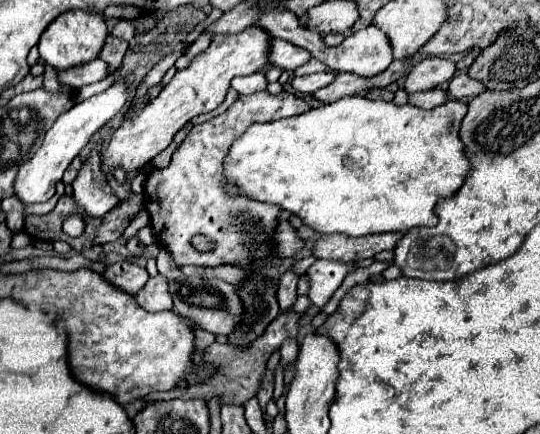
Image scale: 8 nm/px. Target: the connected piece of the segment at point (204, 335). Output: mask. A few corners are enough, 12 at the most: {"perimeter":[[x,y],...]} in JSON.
{"perimeter":[[198,327],[196,355],[200,355],[214,341],[216,335]]}

